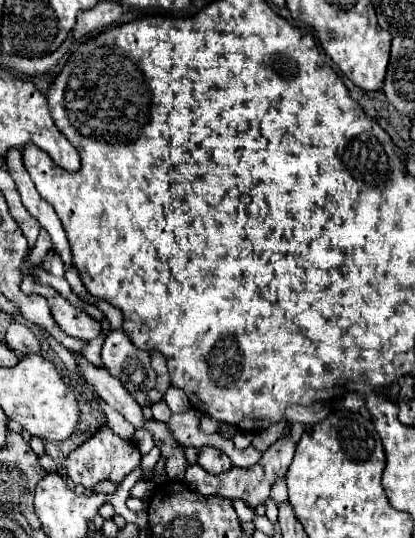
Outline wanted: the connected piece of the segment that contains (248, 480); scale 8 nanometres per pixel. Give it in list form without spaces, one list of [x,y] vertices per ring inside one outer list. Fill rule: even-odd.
[[[290,428],[286,430],[286,434],[282,438],[278,438],[260,458],[258,464],[250,466],[250,468],[238,468],[238,466],[232,466],[230,470],[222,472],[222,474],[208,474],[200,464],[194,464],[190,466],[190,470],[186,470],[188,474],[184,476],[184,482],[192,488],[192,490],[198,490],[200,494],[204,496],[210,496],[210,494],[218,494],[218,496],[224,496],[224,498],[240,498],[248,508],[256,508],[258,504],[264,504],[270,496],[270,488],[272,484],[276,482],[278,478],[278,472],[286,472],[290,462],[292,462],[292,456],[294,456],[294,448],[296,444],[292,442],[292,436],[290,436]]]

